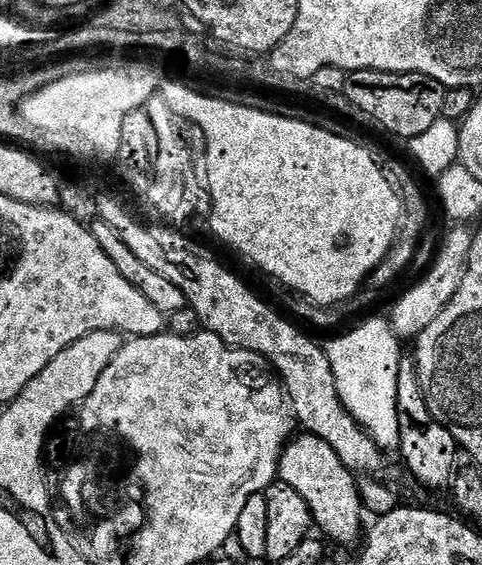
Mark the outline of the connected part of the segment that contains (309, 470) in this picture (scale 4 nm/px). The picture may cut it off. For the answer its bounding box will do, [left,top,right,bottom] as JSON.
[279,433,363,547]

